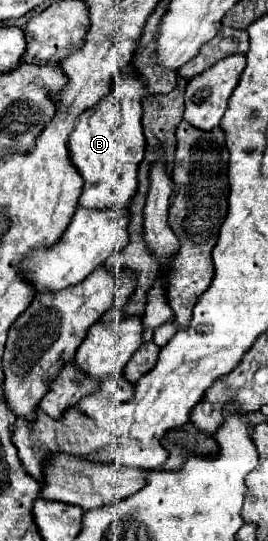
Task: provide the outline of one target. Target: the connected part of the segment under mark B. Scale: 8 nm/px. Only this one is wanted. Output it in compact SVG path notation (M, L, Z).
M127 66L115 78L111 92L97 106L79 114L75 130L69 136L69 158L85 182L79 198L79 206L83 208L127 210L127 202L137 190L137 166L145 152L145 136L141 132L141 100L145 90L141 90L141 82L129 70L133 66Z

